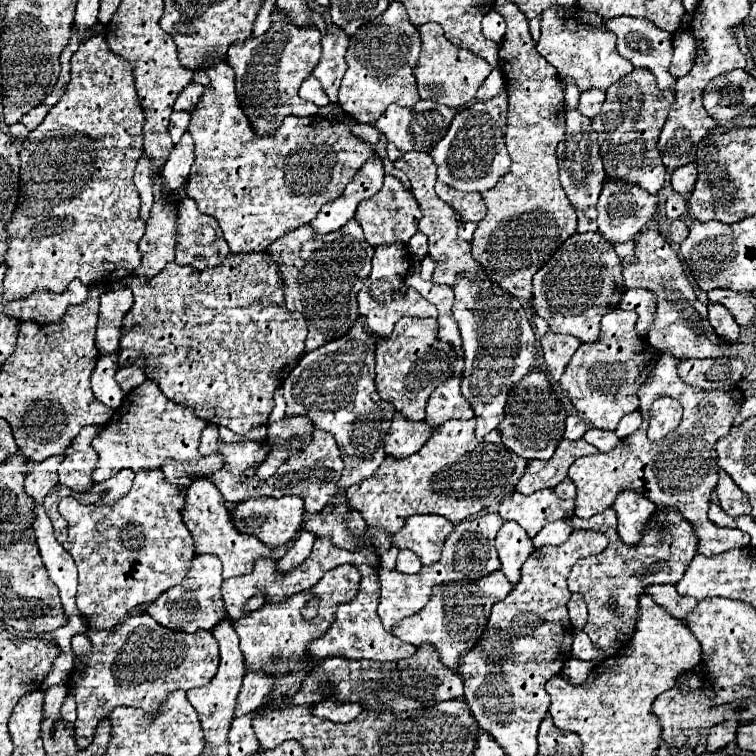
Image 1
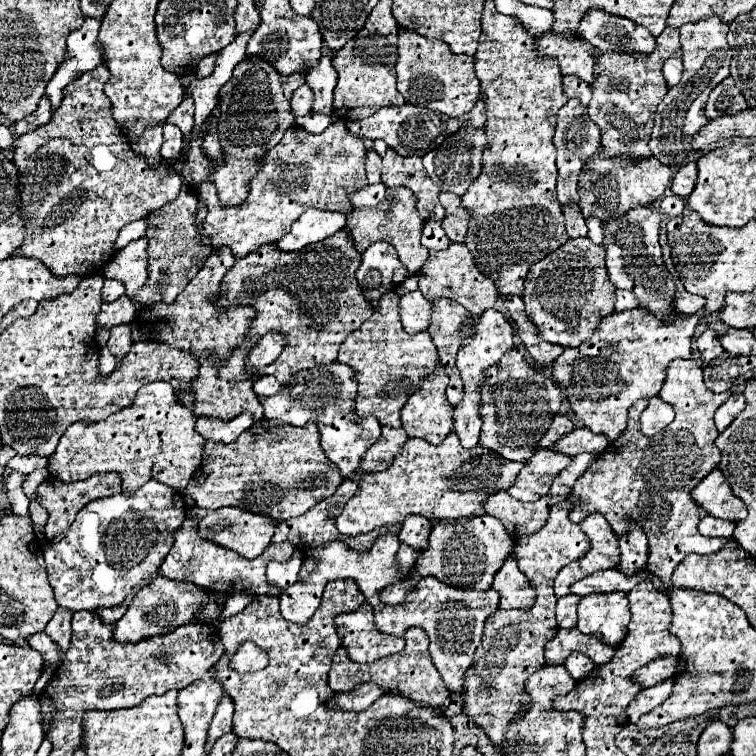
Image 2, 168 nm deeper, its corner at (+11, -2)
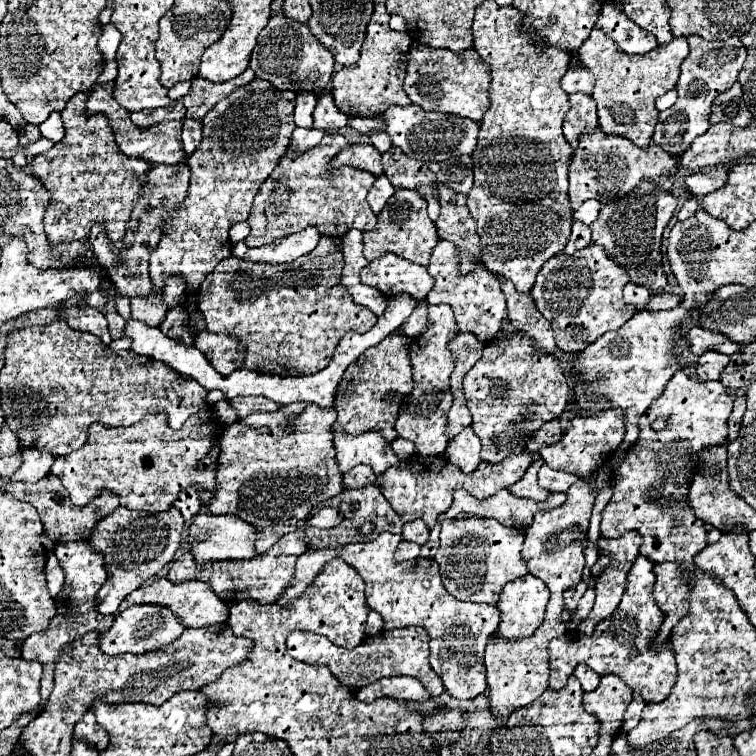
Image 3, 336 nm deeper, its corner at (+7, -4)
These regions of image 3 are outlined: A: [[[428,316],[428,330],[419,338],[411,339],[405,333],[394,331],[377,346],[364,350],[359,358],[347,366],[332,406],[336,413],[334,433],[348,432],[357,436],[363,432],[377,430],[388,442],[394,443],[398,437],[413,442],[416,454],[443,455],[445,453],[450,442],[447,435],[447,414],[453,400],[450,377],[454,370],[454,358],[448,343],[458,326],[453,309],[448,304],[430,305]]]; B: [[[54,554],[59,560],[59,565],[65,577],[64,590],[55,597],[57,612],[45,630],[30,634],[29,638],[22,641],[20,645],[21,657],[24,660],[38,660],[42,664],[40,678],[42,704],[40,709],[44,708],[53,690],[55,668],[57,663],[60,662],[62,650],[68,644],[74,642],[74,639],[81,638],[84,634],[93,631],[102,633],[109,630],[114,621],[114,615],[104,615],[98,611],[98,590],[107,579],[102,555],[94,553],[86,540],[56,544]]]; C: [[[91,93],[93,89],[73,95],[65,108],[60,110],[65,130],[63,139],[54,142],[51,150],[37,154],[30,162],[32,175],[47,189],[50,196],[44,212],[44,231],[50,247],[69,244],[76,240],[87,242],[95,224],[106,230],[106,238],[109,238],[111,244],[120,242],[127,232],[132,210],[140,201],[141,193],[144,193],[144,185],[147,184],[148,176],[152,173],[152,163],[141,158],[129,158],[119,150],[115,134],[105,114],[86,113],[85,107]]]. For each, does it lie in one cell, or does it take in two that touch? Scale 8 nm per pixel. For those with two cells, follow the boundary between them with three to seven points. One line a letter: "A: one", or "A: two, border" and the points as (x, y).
A: two, border (412, 339), (409, 356), (413, 384), (395, 420), (398, 436)
B: one
C: one

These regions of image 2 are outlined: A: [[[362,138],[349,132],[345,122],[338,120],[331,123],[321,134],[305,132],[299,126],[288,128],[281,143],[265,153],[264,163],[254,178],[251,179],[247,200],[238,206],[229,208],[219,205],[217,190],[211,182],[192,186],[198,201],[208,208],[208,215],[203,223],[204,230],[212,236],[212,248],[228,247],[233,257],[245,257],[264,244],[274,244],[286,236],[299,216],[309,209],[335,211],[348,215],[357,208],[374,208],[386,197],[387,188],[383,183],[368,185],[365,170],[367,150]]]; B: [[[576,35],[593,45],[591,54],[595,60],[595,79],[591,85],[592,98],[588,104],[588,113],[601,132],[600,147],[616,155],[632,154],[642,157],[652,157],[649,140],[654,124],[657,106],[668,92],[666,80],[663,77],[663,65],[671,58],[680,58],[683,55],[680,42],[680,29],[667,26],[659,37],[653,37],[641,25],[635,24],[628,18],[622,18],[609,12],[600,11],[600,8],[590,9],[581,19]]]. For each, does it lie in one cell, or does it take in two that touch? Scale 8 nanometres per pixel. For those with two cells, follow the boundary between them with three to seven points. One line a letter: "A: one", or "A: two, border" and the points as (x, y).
A: two, border (368, 185), (358, 189), (349, 197), (350, 202), (354, 206)
B: two, border (656, 37), (655, 47), (647, 54), (640, 54), (633, 50), (603, 50), (593, 47)

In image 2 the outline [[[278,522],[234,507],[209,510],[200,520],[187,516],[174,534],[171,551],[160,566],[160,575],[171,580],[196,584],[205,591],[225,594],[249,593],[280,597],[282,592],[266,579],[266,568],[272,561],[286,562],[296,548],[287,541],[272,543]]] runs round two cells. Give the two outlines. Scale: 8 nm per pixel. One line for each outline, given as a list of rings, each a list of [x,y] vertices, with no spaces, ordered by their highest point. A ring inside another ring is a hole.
[[[224,507],[209,510],[205,516],[198,520],[197,530],[198,536],[202,537],[203,540],[213,541],[213,544],[233,550],[247,559],[255,559],[257,556],[261,556],[265,548],[271,545],[277,523],[267,516],[252,514],[239,508]]]
[[[193,517],[185,518],[181,528],[178,528],[177,533],[174,534],[173,547],[160,566],[160,575],[171,580],[192,582],[205,591],[225,594],[225,597],[242,593],[280,597],[284,590],[269,583],[266,579],[266,568],[272,561],[283,563],[290,559],[296,550],[290,542],[271,543],[261,556],[247,559],[233,550],[213,544],[213,541],[203,540],[198,536],[197,526],[198,521]]]

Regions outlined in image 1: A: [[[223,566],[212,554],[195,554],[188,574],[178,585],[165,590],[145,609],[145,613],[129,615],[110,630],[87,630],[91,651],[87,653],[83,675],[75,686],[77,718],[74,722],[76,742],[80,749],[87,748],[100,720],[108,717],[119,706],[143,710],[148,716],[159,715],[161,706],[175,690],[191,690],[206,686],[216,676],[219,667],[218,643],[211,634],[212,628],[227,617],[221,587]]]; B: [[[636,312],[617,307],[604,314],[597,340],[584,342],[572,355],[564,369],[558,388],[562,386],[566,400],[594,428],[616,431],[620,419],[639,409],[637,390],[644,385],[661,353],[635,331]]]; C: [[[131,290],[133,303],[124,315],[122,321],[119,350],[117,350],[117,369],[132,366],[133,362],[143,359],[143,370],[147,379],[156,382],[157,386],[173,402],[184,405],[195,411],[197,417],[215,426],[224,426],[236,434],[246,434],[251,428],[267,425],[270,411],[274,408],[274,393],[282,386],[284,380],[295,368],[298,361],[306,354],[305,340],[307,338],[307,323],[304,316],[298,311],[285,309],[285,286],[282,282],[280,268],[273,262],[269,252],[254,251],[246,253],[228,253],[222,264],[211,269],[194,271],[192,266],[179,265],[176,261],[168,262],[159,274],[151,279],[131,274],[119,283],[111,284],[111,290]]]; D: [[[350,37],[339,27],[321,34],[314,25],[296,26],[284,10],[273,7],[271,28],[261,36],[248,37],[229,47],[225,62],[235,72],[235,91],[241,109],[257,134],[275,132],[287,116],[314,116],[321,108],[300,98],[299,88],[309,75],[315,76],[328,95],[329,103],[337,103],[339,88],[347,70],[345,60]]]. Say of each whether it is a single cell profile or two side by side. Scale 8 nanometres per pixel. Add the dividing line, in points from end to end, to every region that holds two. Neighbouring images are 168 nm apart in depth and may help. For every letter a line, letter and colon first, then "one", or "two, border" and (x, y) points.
A: two, border (144, 613), (173, 630), (188, 633), (197, 629), (210, 631)
B: one
C: one
D: two, border (323, 34), (319, 40), (320, 56), (311, 71), (312, 74)

